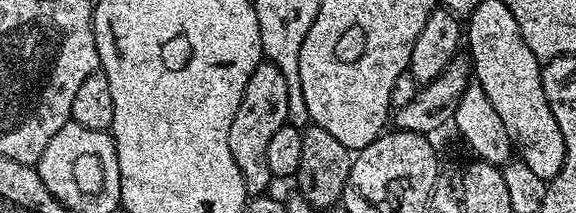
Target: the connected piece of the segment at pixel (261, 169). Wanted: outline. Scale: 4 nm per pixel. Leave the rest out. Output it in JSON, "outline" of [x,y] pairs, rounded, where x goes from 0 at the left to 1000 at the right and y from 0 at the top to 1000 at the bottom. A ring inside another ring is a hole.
{"outline":[[[453,291],[439,324],[439,362],[425,399],[425,437],[418,455],[418,493],[411,493],[411,531],[405,549],[405,587],[398,587],[398,718],[405,718],[405,756],[411,756],[411,793],[418,793],[418,850],[425,850],[431,920],[458,911],[464,873],[474,859],[467,812],[465,685],[467,657],[481,606],[500,573],[502,399],[495,380],[495,343],[481,324],[481,305]]]}

